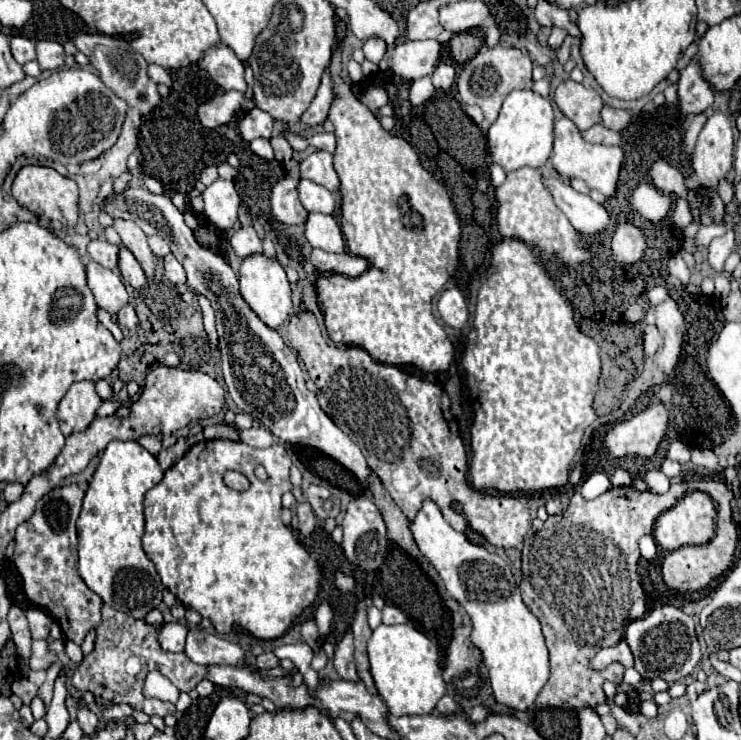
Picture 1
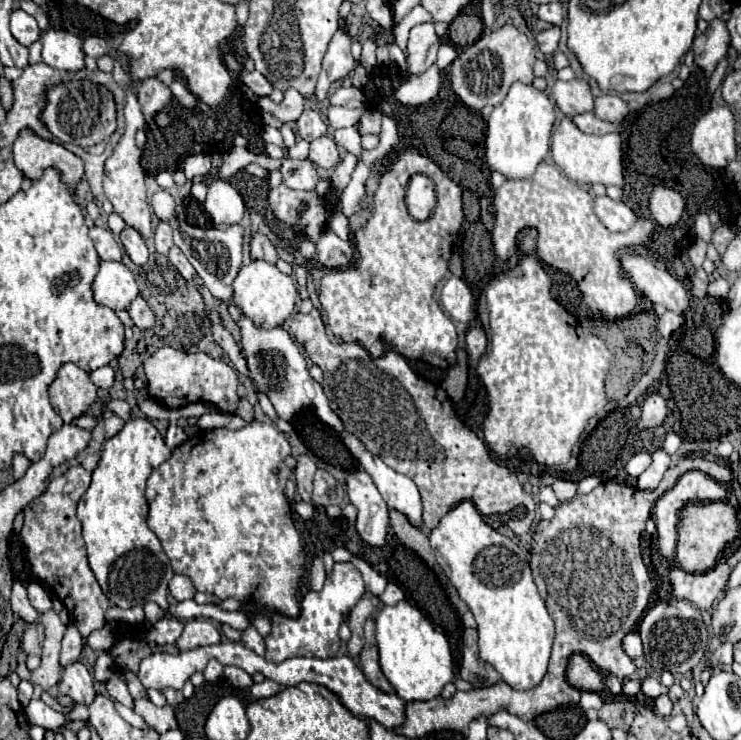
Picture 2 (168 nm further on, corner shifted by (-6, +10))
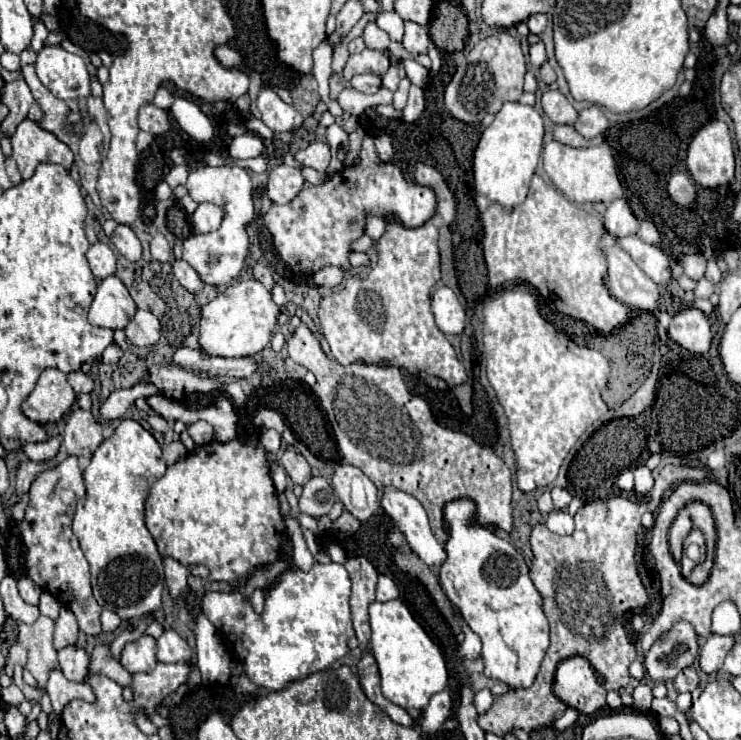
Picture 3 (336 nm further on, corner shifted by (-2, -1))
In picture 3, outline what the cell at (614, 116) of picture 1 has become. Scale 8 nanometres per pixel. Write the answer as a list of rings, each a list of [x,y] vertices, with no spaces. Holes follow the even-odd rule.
[[[592,105],[586,107],[578,113],[578,119],[574,123],[574,129],[584,137],[584,139],[592,139],[596,135],[602,135],[608,129],[608,119],[604,117],[602,109]]]

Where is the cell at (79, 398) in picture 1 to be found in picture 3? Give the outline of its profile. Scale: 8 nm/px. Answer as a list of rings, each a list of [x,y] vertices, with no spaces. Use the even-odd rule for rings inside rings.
[[[46,369],[42,371],[34,391],[24,399],[22,413],[36,423],[58,421],[74,403],[76,393],[66,381],[66,375],[58,369]]]

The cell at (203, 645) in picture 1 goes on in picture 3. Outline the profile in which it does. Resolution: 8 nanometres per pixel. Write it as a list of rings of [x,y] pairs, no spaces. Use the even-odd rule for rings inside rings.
[[[166,629],[156,641],[156,659],[162,663],[190,663],[192,649],[190,645],[172,629]]]

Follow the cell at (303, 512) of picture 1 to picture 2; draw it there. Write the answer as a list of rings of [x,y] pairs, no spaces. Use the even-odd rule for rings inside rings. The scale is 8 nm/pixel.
[[[298,456],[296,460],[298,460],[298,466],[294,470],[294,476],[298,484],[298,494],[306,504],[314,504],[312,502],[312,480],[314,480],[316,466],[308,456]]]

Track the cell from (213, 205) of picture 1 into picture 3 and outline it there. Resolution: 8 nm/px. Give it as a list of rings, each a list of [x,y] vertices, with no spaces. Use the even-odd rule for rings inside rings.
[[[200,203],[198,209],[190,217],[194,233],[210,233],[210,231],[216,231],[220,227],[220,223],[222,223],[222,215],[224,215],[224,211],[218,205]]]

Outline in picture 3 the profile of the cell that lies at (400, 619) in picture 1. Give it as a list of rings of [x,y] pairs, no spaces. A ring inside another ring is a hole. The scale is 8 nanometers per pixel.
[[[386,575],[378,577],[378,585],[376,585],[376,599],[378,601],[390,601],[398,597],[398,587],[394,585],[394,581]]]

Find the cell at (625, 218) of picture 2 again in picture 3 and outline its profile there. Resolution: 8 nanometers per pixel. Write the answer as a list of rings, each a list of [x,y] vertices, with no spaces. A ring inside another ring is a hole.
[[[622,237],[620,245],[624,251],[628,251],[634,259],[634,263],[658,285],[668,287],[674,281],[672,269],[670,269],[670,257],[656,245],[648,245],[638,237]]]

